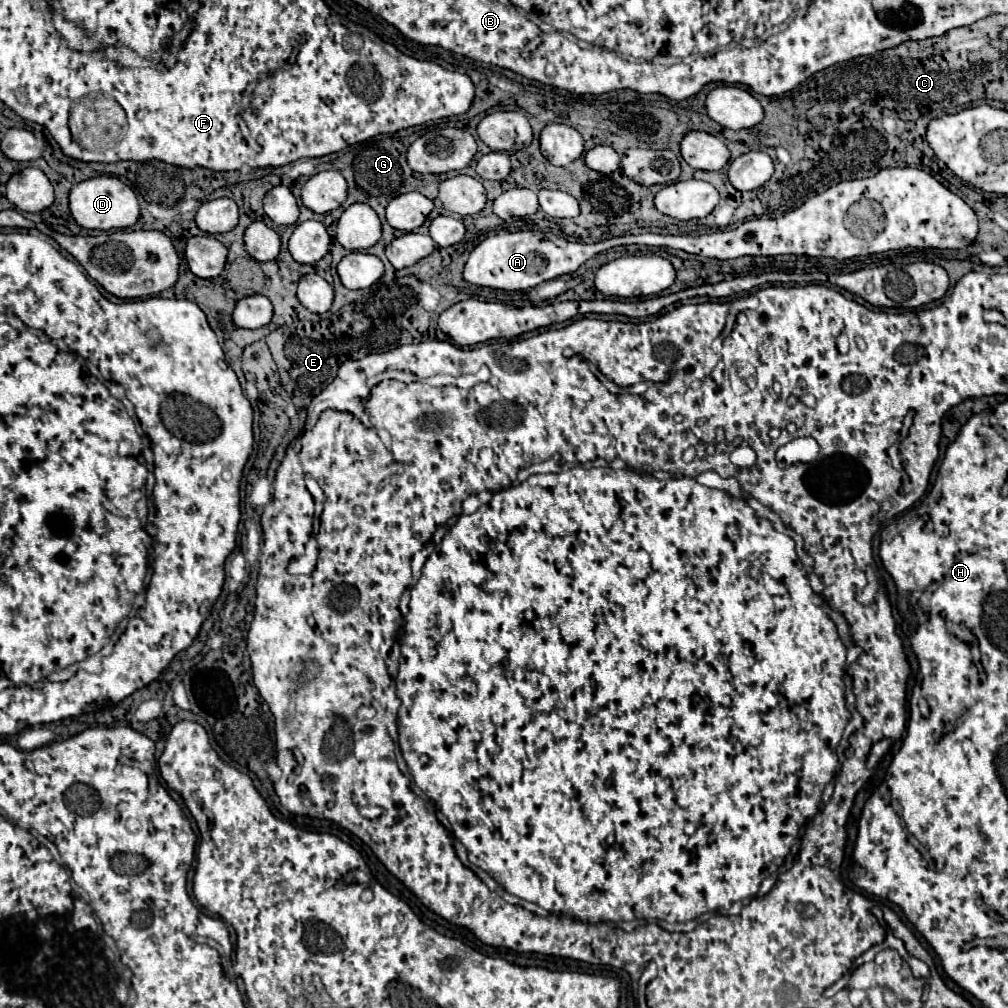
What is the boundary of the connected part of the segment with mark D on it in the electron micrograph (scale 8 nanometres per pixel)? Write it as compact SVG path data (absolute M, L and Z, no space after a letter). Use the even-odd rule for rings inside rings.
M97 176L75 184L69 194L69 208L75 222L91 230L129 228L139 220L139 202L135 192L115 176Z

